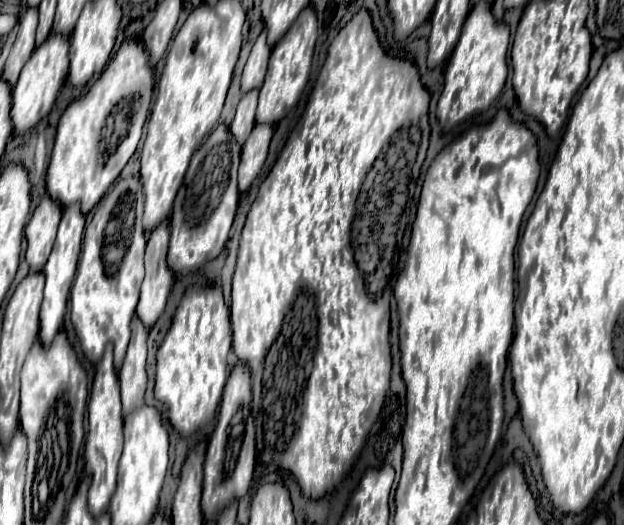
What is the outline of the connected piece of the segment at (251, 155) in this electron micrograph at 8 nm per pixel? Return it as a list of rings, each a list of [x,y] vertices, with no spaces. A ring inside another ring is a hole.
[[[257,123],[241,149],[241,163],[239,163],[239,191],[247,191],[251,181],[259,175],[261,167],[265,165],[269,143],[271,143],[273,127]]]

